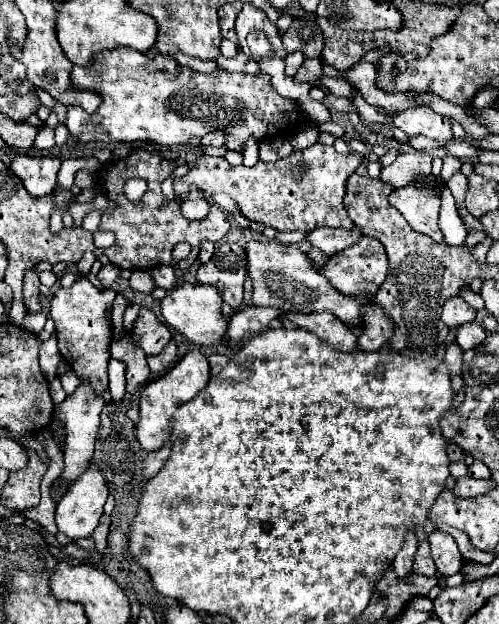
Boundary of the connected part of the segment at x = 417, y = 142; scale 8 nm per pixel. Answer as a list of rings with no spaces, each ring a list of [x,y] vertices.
[[[417,136],[417,138],[409,138],[409,144],[417,150],[427,150],[427,148],[437,148],[437,146],[445,146],[445,142],[433,142],[427,140],[425,136]]]

